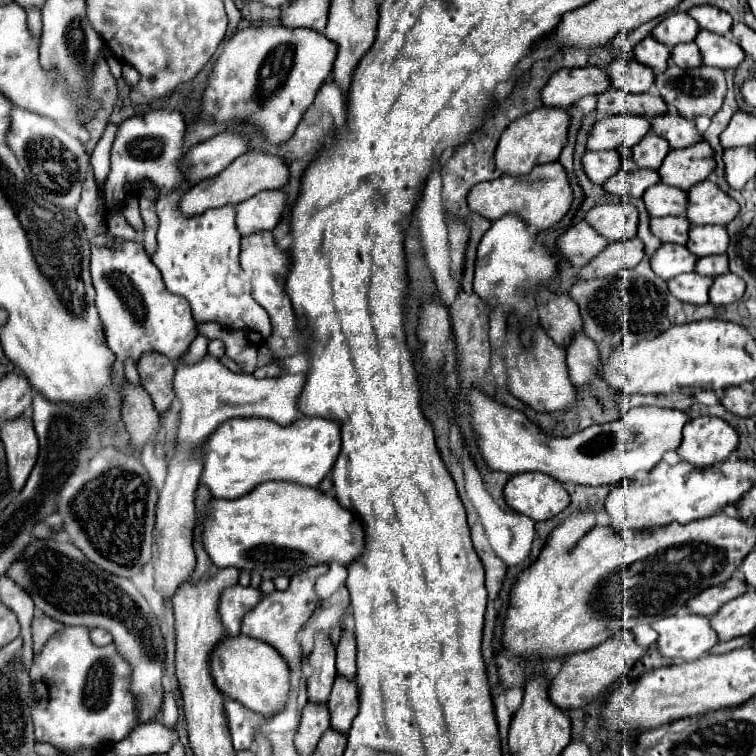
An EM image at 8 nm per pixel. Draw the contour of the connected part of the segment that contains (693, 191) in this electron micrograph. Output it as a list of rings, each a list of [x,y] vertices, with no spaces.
[[[704,180],[688,190],[686,218],[690,224],[728,224],[738,214],[738,204],[712,180]]]

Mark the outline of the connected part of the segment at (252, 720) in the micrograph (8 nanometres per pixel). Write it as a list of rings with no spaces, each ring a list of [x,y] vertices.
[[[226,698],[224,702],[224,714],[228,720],[228,730],[232,736],[234,750],[248,750],[254,742],[254,734],[260,730],[262,724],[270,722],[272,716],[256,714],[248,708],[244,708],[240,702],[234,702]]]

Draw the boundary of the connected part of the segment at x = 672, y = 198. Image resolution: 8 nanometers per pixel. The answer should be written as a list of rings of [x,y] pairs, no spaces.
[[[654,184],[644,192],[644,204],[652,218],[658,216],[680,216],[686,210],[686,192],[670,188],[666,184]]]

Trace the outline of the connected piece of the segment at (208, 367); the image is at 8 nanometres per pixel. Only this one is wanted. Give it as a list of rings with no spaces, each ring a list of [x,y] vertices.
[[[206,354],[196,364],[186,364],[182,360],[176,362],[174,374],[174,392],[182,404],[180,414],[180,430],[178,430],[178,446],[174,458],[168,462],[168,478],[164,488],[160,490],[158,498],[158,512],[156,512],[156,546],[158,556],[154,560],[154,588],[162,594],[164,602],[170,602],[174,592],[184,584],[194,568],[196,568],[196,554],[192,548],[192,528],[196,518],[194,496],[202,472],[200,448],[206,438],[230,418],[240,416],[260,416],[270,418],[282,426],[294,422],[298,418],[298,394],[302,392],[306,376],[304,374],[280,374],[278,378],[264,378],[256,380],[250,374],[234,374],[226,368],[218,358]]]

